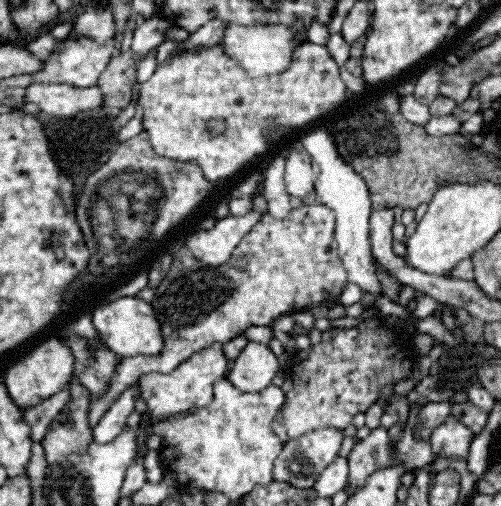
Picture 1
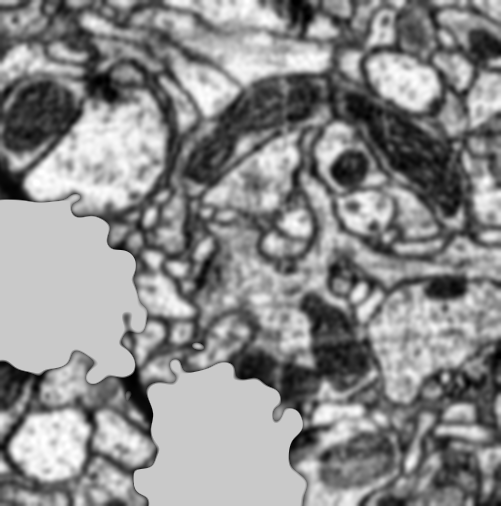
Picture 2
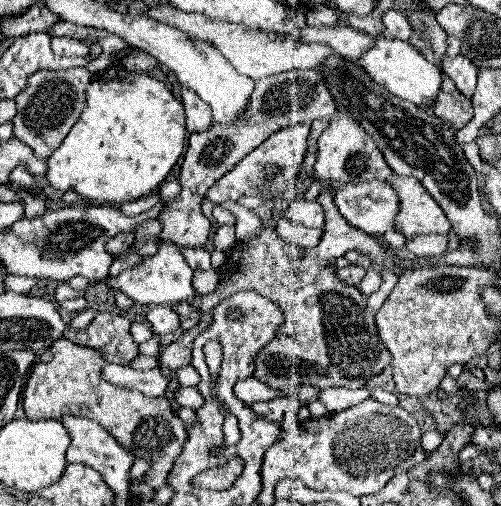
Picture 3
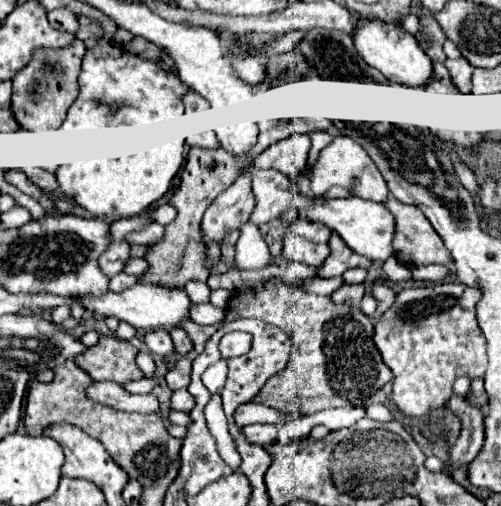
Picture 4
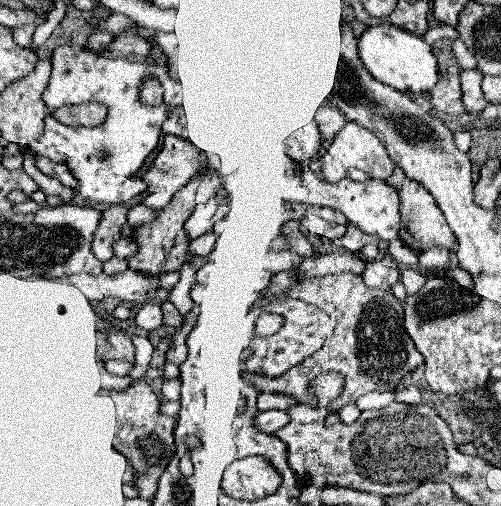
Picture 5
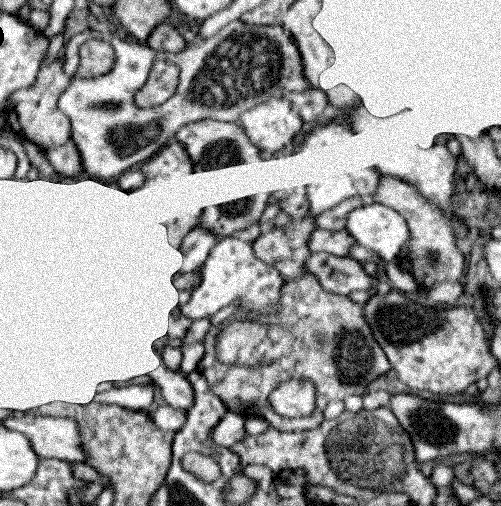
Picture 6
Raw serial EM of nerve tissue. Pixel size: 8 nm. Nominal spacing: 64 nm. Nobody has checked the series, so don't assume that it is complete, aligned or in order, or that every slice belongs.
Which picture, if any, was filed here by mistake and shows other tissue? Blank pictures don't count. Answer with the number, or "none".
1

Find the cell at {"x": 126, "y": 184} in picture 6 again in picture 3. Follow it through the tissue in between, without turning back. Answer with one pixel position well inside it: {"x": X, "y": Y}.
{"x": 168, "y": 192}

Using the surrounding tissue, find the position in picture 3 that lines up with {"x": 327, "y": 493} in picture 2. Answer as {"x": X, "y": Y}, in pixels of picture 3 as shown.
{"x": 349, "y": 475}

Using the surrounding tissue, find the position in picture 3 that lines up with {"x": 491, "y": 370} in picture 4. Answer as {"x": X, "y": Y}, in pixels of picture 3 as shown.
{"x": 490, "y": 354}

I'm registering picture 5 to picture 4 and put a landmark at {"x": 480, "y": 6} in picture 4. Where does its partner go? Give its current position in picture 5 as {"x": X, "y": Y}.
{"x": 496, "y": 9}

